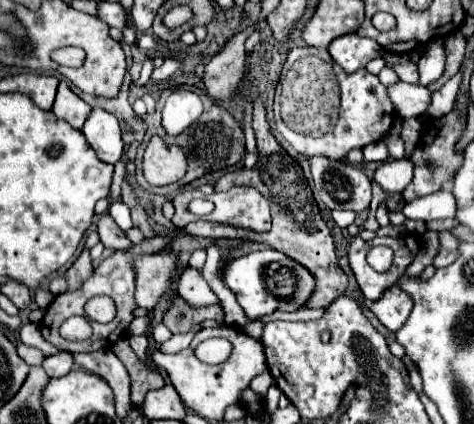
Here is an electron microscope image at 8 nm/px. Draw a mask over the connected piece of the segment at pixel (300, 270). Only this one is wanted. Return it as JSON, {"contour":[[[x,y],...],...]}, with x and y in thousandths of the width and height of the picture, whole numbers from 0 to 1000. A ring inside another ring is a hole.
{"contour":[[[580,587],[534,592],[534,597],[521,597],[521,601],[508,601],[508,606],[496,606],[496,611],[479,616],[470,625],[470,634],[466,634],[466,653],[470,653],[470,667],[500,696],[504,719],[513,724],[513,733],[525,748],[568,743],[580,729],[593,729],[593,733],[627,733],[627,729],[639,724],[639,715],[652,705],[652,696],[665,682],[665,658],[656,653],[656,644],[643,630],[635,630],[631,620],[622,620],[618,611],[610,611],[597,597],[580,592]],[[576,620],[589,620],[593,630],[605,630],[627,653],[627,672],[622,672],[618,696],[610,696],[610,700],[584,700],[584,691],[576,682],[580,677],[580,667],[576,667],[576,634],[572,634]]]}

